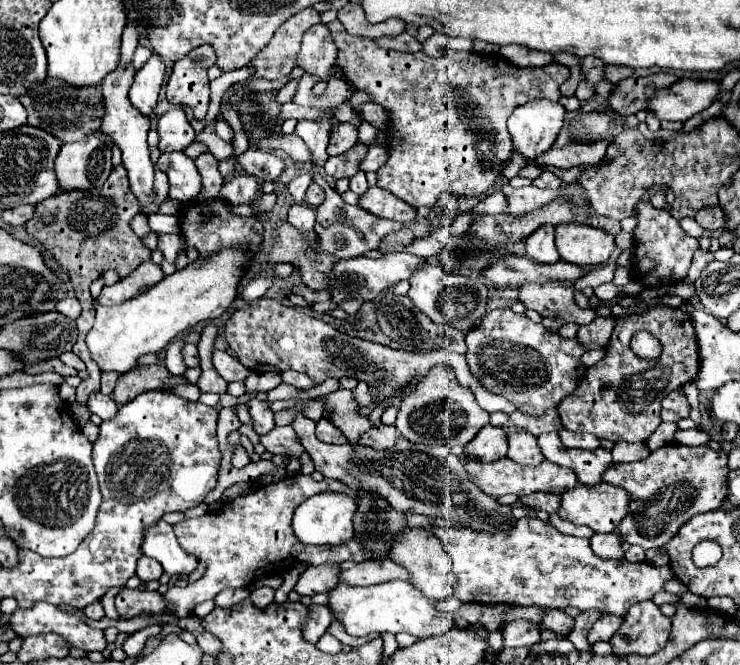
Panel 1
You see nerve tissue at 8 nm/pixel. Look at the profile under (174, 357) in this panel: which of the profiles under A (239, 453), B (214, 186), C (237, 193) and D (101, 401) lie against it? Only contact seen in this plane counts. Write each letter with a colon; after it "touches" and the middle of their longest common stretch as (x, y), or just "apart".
A: apart
B: apart
C: apart
D: apart

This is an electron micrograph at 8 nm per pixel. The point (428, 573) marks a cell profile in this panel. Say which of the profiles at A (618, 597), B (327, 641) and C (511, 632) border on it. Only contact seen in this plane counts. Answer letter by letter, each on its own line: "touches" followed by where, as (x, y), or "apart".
A: touches (449, 559)
B: apart
C: apart

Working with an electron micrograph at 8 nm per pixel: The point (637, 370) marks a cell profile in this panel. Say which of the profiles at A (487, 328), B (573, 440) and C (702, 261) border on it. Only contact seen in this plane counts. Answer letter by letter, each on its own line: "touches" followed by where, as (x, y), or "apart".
A: touches (573, 390)
B: touches (581, 432)
C: apart

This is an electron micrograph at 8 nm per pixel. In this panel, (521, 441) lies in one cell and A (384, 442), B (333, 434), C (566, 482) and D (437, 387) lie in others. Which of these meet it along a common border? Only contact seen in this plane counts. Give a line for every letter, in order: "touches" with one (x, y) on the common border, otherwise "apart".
A: apart
B: apart
C: touches (524, 464)
D: apart

